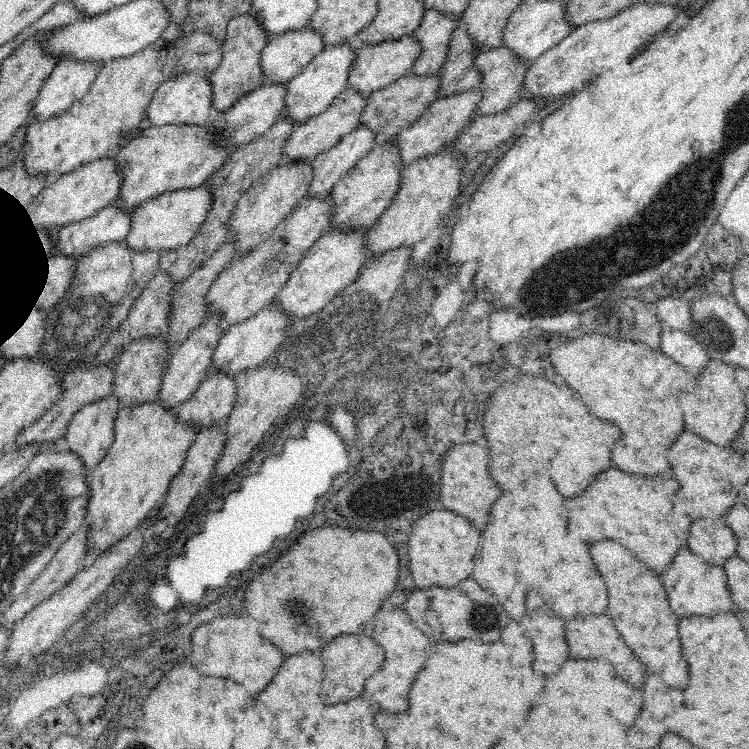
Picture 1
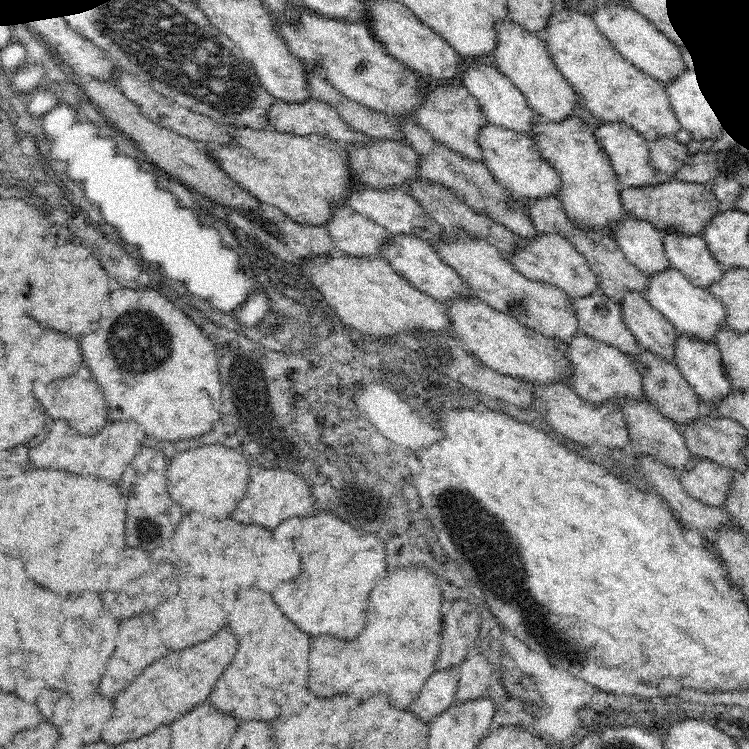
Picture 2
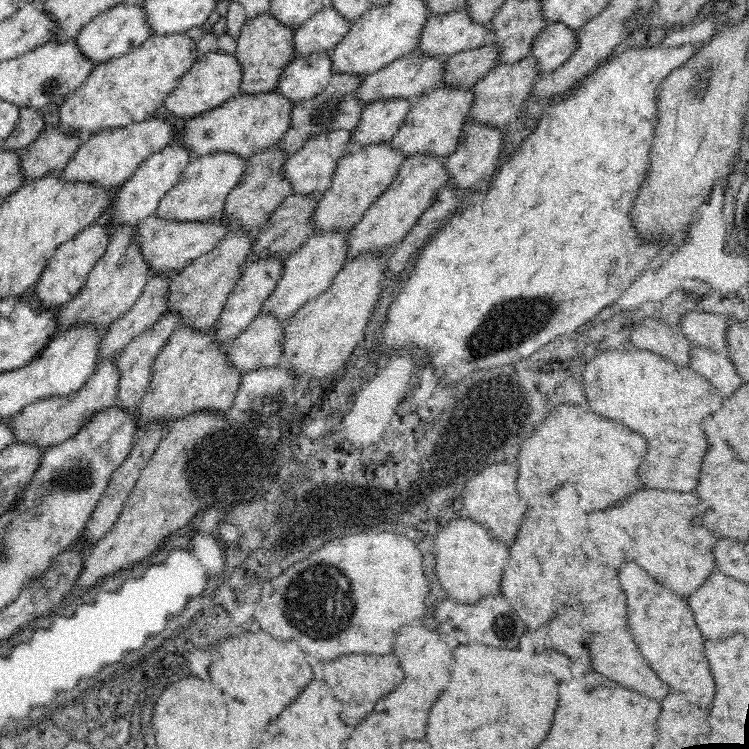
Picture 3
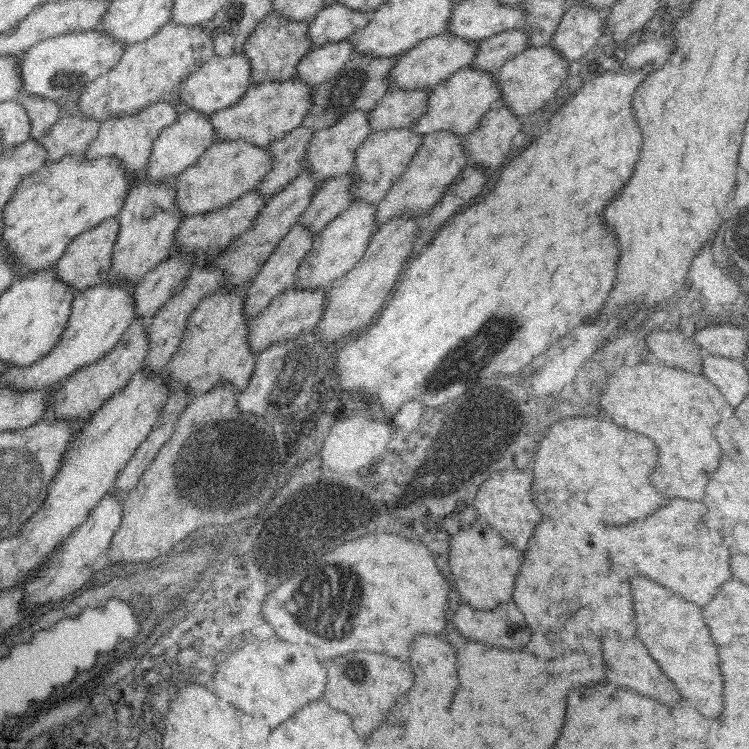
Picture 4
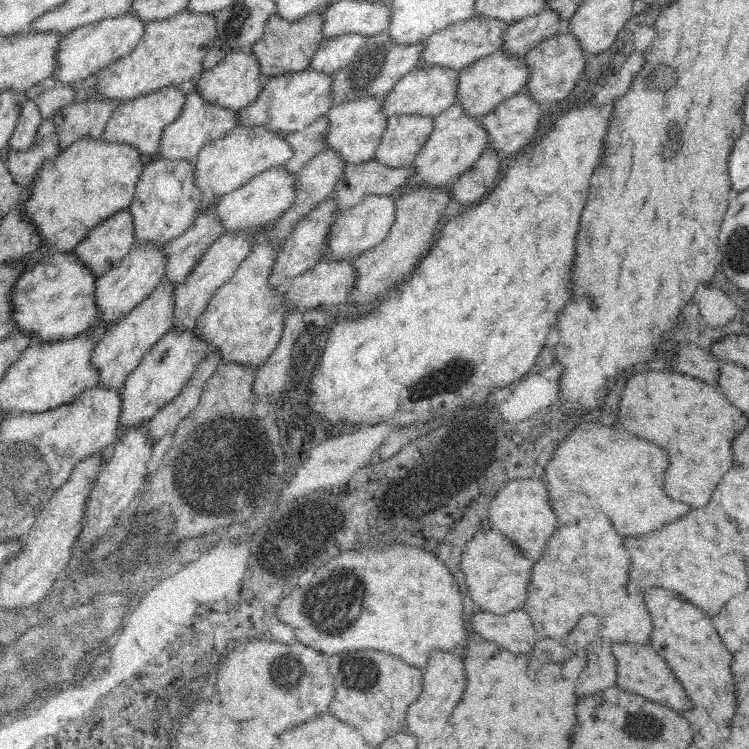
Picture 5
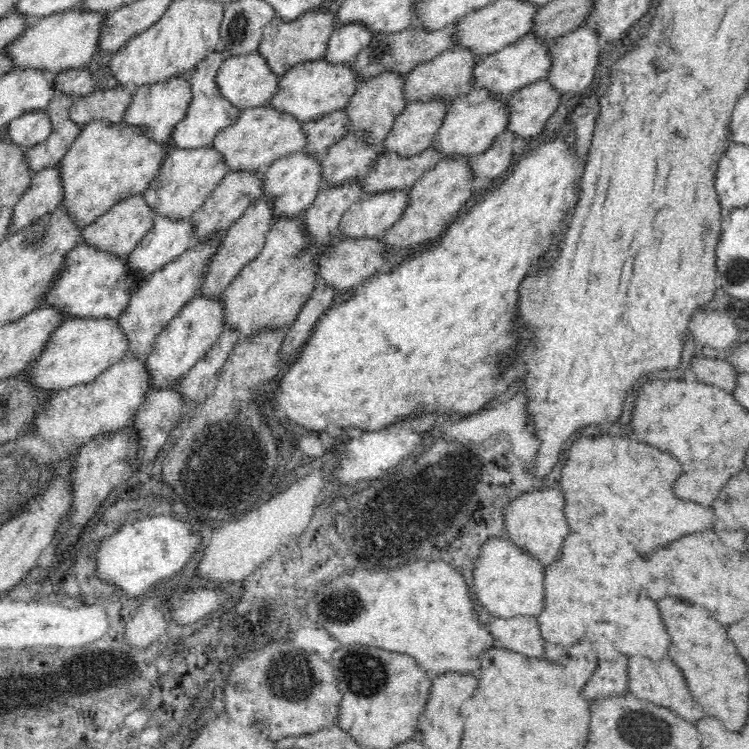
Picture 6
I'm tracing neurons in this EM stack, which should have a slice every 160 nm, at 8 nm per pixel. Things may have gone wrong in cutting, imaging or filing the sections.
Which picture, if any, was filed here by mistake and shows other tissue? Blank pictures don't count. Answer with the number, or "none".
none

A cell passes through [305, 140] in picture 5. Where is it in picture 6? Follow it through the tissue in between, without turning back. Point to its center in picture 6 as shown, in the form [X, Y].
[323, 132]

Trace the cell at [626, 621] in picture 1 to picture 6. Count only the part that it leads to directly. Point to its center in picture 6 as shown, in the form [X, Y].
[717, 676]

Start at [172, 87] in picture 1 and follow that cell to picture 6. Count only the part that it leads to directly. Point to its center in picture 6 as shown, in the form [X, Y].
[247, 81]

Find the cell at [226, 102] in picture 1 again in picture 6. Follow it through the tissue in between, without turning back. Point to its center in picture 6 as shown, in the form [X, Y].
[285, 43]

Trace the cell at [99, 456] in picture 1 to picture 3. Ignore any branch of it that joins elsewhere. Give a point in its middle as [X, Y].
[136, 363]

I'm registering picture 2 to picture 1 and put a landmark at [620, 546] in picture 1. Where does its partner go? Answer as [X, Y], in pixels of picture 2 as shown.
[241, 643]

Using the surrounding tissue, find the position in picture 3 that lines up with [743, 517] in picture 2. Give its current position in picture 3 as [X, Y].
[570, 31]

